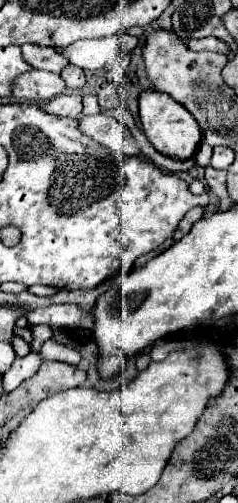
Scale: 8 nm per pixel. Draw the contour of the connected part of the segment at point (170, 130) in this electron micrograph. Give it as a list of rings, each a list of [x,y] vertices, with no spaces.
[[[145,91],[139,97],[139,117],[141,117],[145,137],[151,141],[151,145],[159,153],[169,155],[171,159],[179,159],[179,161],[193,159],[197,145],[203,141],[203,135],[201,135],[201,127],[195,123],[193,115],[185,111],[185,107],[181,107],[177,101],[173,101],[165,93]]]

